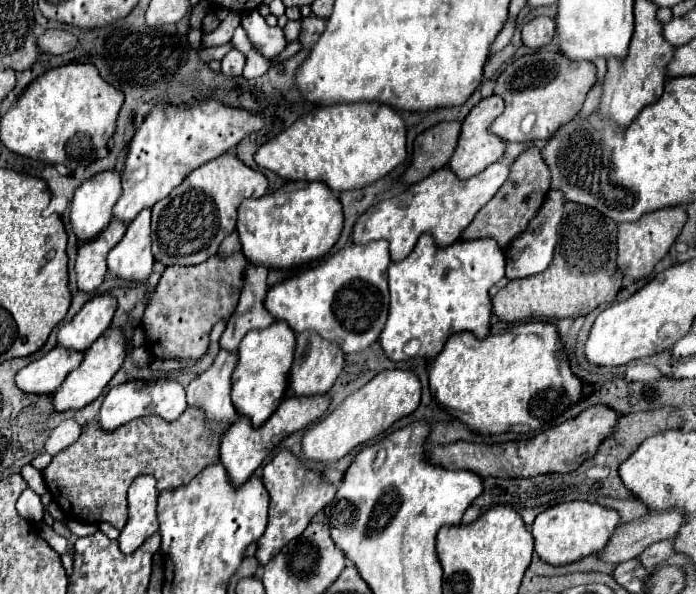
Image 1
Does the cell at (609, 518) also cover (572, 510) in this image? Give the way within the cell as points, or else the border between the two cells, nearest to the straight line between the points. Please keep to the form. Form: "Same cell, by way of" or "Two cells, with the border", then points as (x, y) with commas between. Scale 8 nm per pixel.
Same cell, by way of (591, 511)

